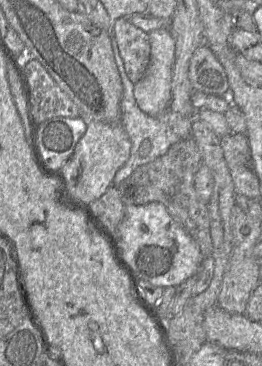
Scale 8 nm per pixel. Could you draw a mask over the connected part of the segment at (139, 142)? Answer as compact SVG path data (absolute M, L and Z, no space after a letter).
M113 31L110 33L110 39L114 61L123 86L120 124L127 132L131 142L130 156L126 163L116 172L112 181L112 185L118 187L118 185L130 176L136 168L162 156L172 144L181 140L181 138L189 135L192 136L192 122L197 117L198 110L193 107L194 113L192 116L183 116L180 113L172 111L169 106L157 116L150 116L143 112L136 103L134 97L134 83L129 79L125 71L123 59L120 55L117 41L113 36Z

